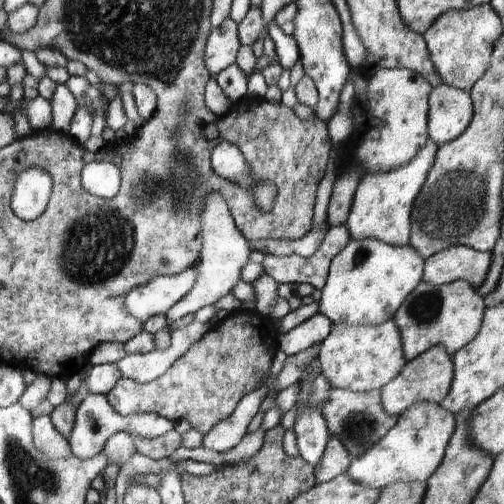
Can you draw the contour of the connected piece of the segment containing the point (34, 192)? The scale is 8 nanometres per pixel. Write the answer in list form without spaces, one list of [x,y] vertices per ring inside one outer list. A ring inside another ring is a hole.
[[[41,167],[28,168],[17,178],[13,210],[26,221],[39,220],[48,211],[54,192],[55,178],[48,170]]]

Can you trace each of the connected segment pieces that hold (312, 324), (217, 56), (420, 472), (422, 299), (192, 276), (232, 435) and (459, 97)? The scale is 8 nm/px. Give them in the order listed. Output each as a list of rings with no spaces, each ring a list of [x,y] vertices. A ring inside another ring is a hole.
[[[319,311],[294,329],[280,334],[278,350],[286,357],[295,356],[313,345],[320,345],[332,331],[333,323]]]
[[[226,18],[221,26],[214,28],[209,37],[205,62],[210,74],[216,76],[234,65],[240,46],[237,23]]]
[[[419,401],[398,418],[398,423],[362,457],[352,458],[346,472],[356,483],[384,489],[402,482],[427,481],[444,459],[455,430],[455,416],[438,403]]]
[[[457,281],[448,285],[420,285],[407,297],[405,304],[395,313],[406,361],[415,360],[431,347],[442,344],[450,355],[467,346],[480,331],[485,314],[485,301],[468,282]]]
[[[198,268],[180,275],[159,275],[149,284],[131,290],[126,297],[128,312],[145,324],[157,315],[168,315],[196,287]]]
[[[253,394],[242,398],[229,418],[212,428],[205,429],[203,448],[220,453],[235,448],[247,434],[252,419],[257,416],[256,404],[256,397]]]
[[[442,84],[429,97],[428,133],[435,144],[444,145],[459,138],[473,118],[473,103],[468,93]]]

